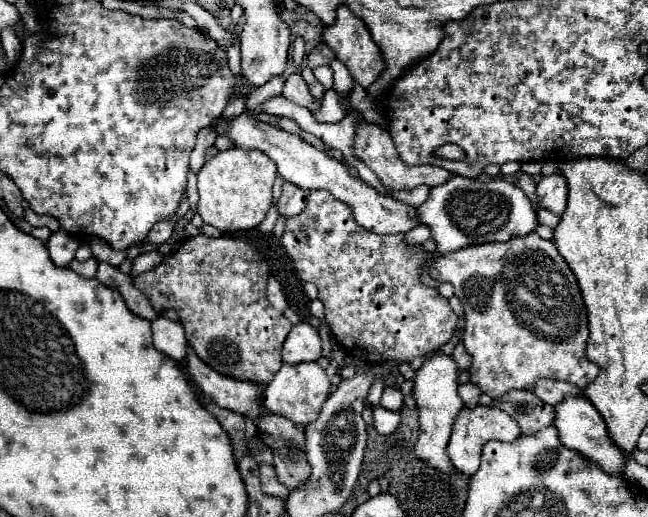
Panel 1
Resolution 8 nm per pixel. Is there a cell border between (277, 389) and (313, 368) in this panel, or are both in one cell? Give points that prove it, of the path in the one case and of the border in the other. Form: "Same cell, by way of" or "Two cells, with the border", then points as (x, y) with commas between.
Same cell, by way of (312, 370)

